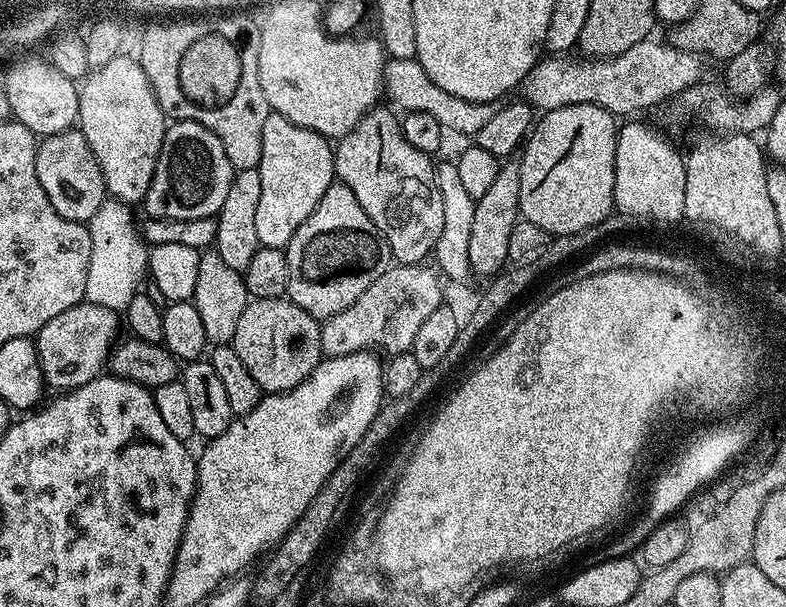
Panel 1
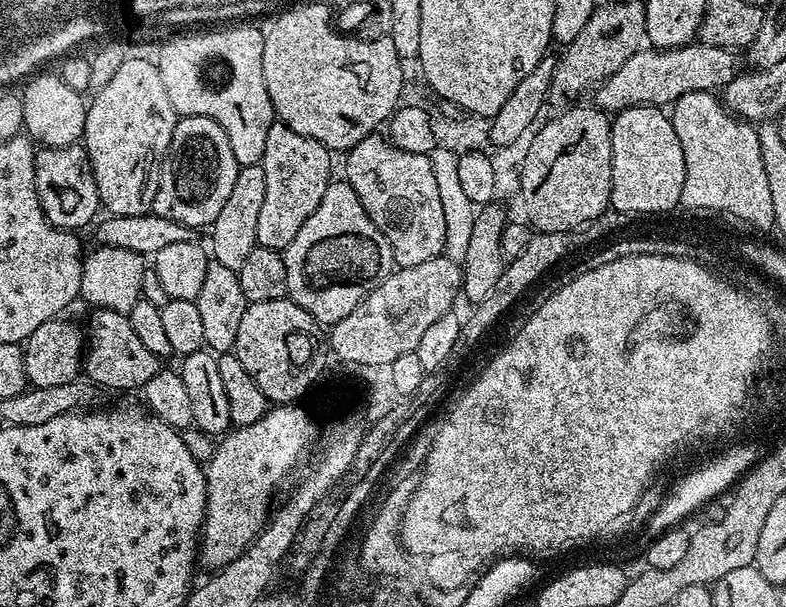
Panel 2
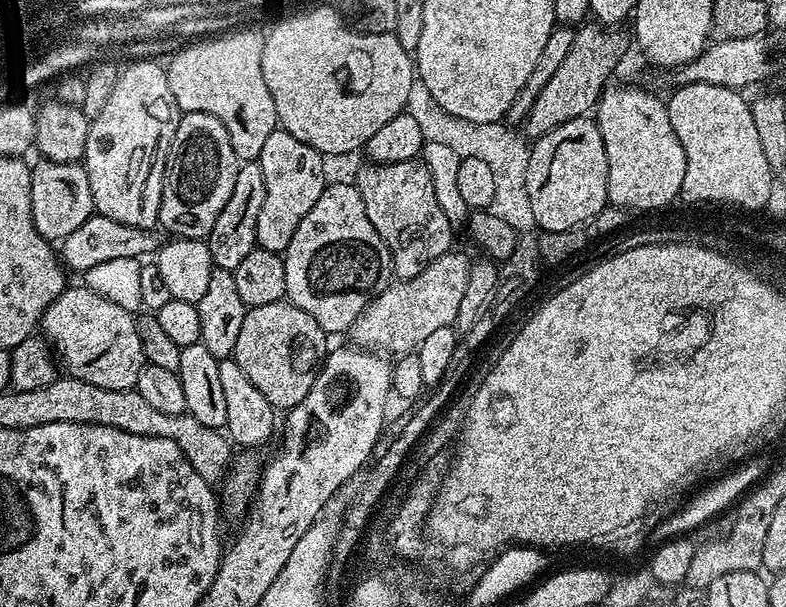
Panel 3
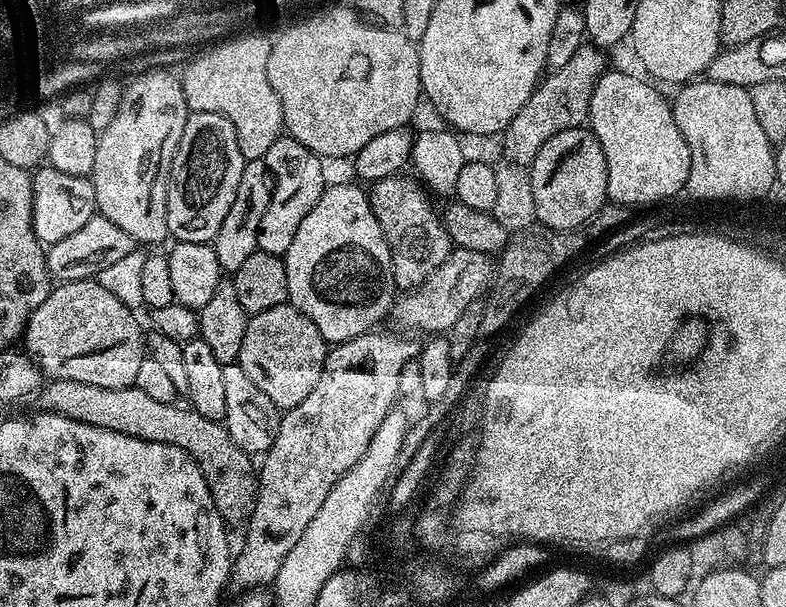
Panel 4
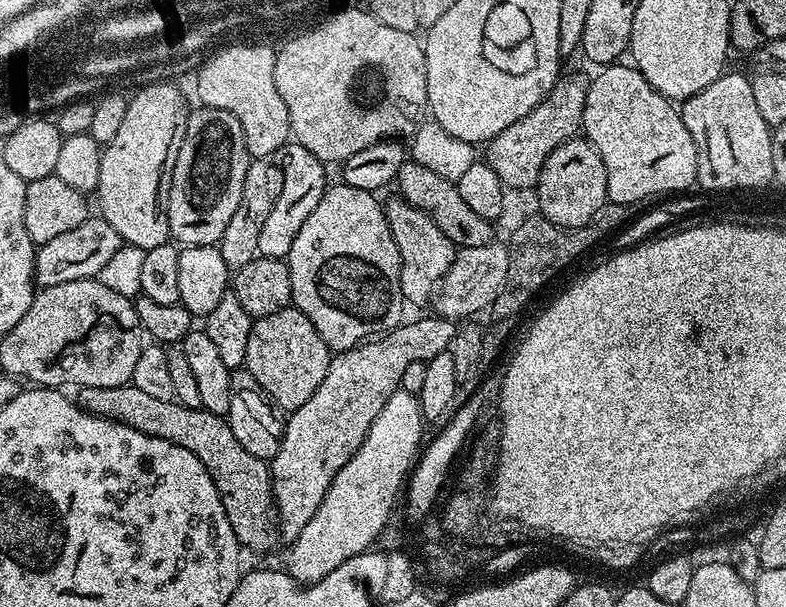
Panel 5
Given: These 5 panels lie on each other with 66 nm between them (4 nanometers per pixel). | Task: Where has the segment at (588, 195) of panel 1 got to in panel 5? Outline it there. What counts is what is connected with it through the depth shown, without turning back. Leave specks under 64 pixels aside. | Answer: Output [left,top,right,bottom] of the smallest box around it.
[534,138,608,227]

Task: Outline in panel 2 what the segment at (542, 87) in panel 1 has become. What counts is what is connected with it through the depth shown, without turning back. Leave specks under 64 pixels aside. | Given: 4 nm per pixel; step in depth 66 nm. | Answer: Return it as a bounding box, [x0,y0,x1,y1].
[595,42,738,114]

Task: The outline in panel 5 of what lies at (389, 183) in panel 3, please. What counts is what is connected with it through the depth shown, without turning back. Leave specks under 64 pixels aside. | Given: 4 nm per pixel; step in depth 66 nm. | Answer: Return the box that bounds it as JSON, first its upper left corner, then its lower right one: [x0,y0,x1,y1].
[384,198,458,305]

